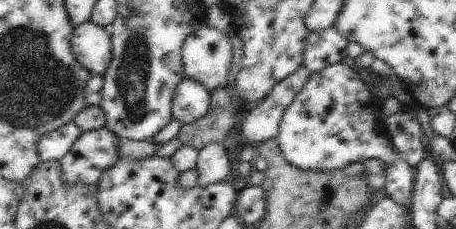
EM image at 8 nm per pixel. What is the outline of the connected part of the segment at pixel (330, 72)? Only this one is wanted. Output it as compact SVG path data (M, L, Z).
M343 61L312 72L291 105L282 115L276 143L286 162L312 173L342 170L355 162L379 158L388 165L385 191L402 208L412 209L415 171L393 147L382 109L388 105L378 99L372 87L360 78L360 71Z

